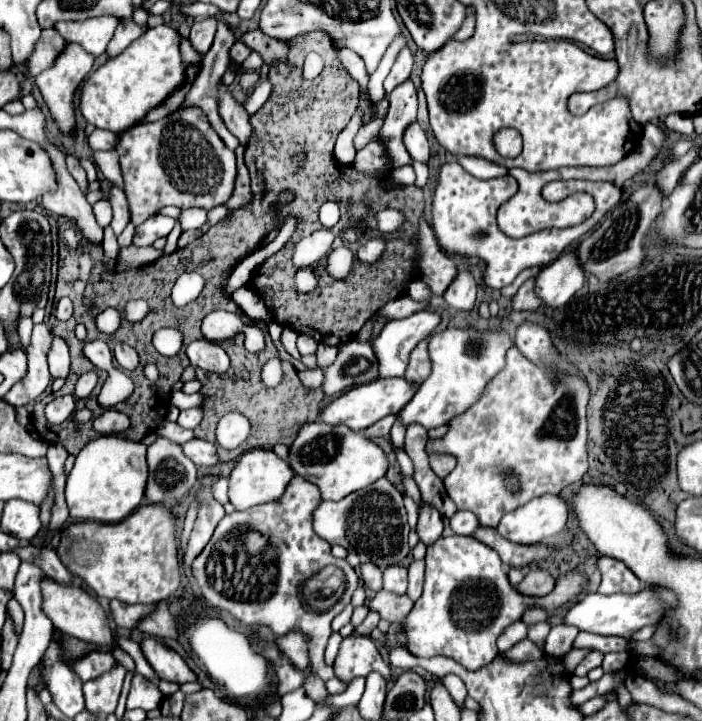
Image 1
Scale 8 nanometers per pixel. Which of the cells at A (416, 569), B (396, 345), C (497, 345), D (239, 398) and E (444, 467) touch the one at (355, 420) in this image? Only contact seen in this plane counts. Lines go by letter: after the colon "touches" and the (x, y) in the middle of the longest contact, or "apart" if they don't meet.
A: apart
B: touches (390, 376)
C: touches (407, 402)
D: touches (320, 411)
E: apart

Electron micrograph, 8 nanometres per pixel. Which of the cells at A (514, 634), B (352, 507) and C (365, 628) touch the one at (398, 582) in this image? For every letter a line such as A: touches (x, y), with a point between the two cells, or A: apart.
A: apart
B: touches (391, 566)
C: apart

